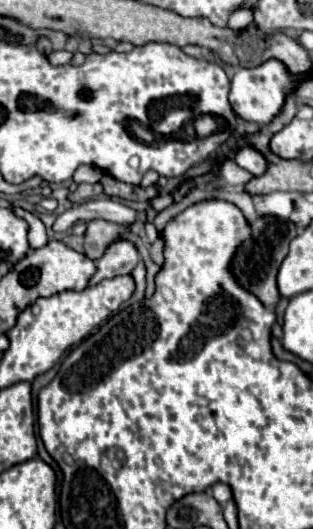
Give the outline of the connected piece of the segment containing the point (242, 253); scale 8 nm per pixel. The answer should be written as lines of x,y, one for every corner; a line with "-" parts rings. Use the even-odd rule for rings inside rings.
257,218
251,224
251,238
241,242
241,246
237,248
237,252
233,256
231,274
235,276
235,280
239,284
243,282
241,274
245,274
245,282
249,286
243,286
243,288
247,292
251,292
253,296
257,296
263,306
277,306
281,300
281,294
277,290
277,270
279,270
281,260
285,260
285,254
289,252
289,244
295,236
297,236
297,228
291,220

